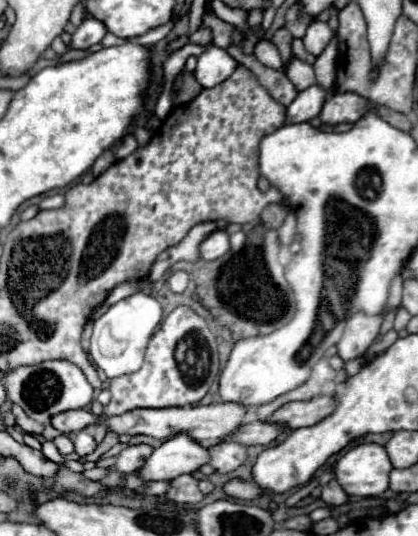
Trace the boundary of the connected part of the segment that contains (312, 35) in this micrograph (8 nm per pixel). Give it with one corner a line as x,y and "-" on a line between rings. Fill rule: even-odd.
316,20
314,24
308,26
306,30
306,36
304,36
304,48
314,54
314,56
320,56
322,50
328,46
328,42
332,40
332,30
326,22
320,22

